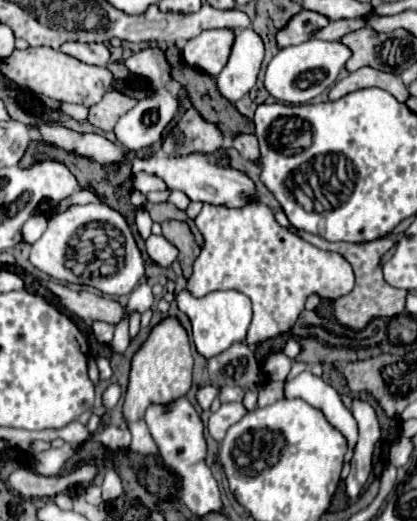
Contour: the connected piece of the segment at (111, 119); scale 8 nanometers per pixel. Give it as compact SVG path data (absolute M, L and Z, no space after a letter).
M110 88L98 104L90 106L90 124L100 130L114 130L118 118L126 114L136 102L138 100L128 98L126 94Z

